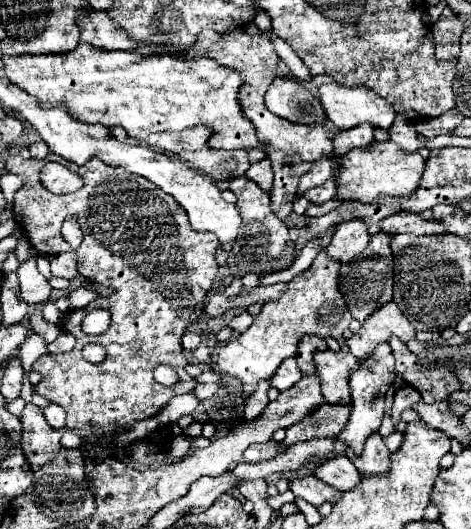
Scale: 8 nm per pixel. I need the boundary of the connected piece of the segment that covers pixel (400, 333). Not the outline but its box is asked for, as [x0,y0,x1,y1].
[347,302,415,364]

